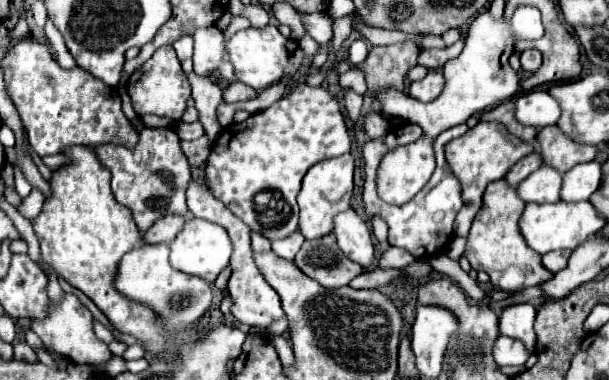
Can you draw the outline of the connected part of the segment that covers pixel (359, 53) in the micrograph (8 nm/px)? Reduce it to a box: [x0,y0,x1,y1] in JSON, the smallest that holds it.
[349,39,369,61]

